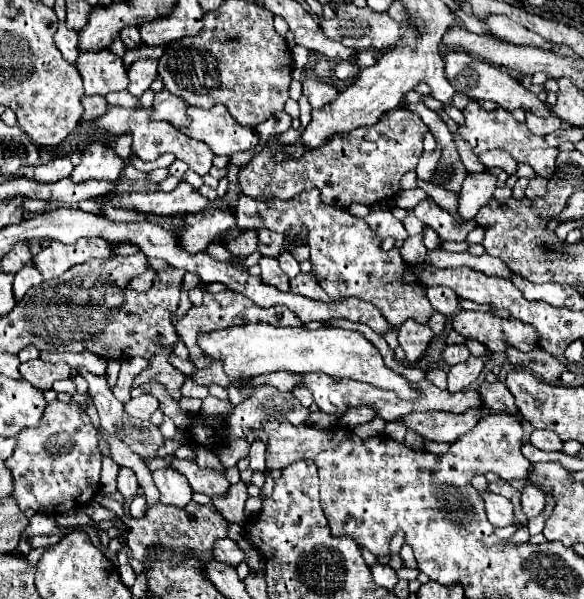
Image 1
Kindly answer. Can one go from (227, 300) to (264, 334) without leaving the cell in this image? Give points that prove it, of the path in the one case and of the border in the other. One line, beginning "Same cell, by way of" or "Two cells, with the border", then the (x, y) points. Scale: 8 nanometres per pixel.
Two cells, with the border (199, 349), (199, 332), (211, 333), (212, 331), (226, 330), (235, 326), (258, 323), (267, 323), (274, 327), (304, 328)

